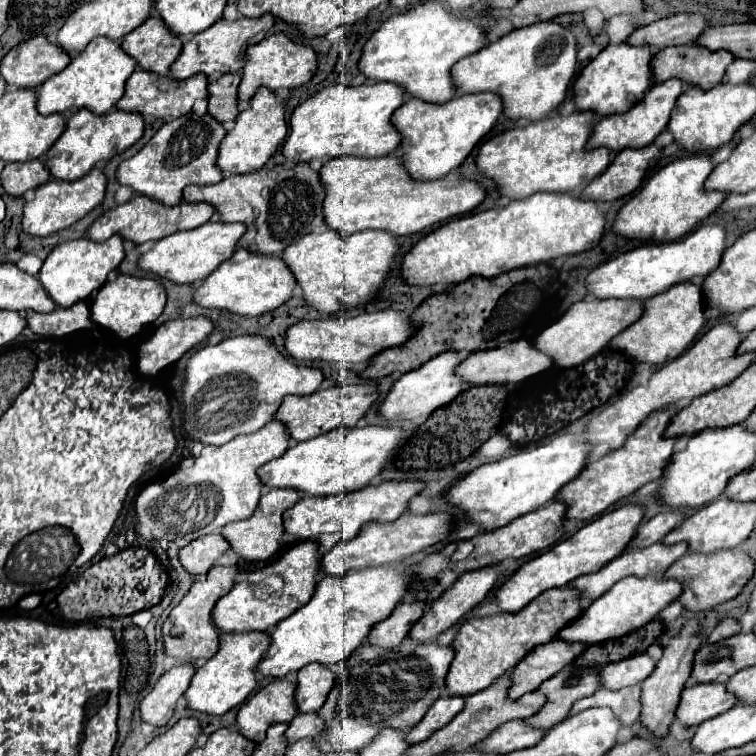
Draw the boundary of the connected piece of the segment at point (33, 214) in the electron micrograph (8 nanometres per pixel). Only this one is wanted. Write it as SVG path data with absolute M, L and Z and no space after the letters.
M93 168L85 176L67 182L67 180L51 180L45 182L43 186L37 188L35 200L25 204L23 210L23 230L33 234L33 236L49 236L53 232L59 232L83 216L87 216L95 206L99 206L105 198L105 188L107 188L107 176L103 174L101 168Z

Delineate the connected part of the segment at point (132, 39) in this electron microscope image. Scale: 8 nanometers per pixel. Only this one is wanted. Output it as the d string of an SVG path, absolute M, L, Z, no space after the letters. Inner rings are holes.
M151 16L123 38L121 48L131 54L143 70L153 70L157 74L169 76L171 64L183 50L183 40L181 36L169 32L161 18Z

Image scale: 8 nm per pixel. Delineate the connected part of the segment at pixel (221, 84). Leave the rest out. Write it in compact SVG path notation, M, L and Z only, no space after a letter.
M241 72L223 74L215 82L209 84L209 108L207 112L213 114L219 122L231 124L239 114L239 98L237 88L241 82Z

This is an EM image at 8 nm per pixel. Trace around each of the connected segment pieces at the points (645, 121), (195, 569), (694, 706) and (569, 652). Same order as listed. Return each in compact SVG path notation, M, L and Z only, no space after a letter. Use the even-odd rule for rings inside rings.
M671 78L667 82L653 84L651 90L645 94L645 98L641 102L637 102L631 110L601 118L597 122L597 126L593 128L593 138L589 138L589 148L607 146L609 150L619 152L625 148L643 148L647 144L653 144L653 140L667 128L671 110L675 108L681 92L683 92L683 82L679 78Z
M207 534L203 538L195 538L185 548L181 548L179 558L191 574L205 574L227 550L229 542L221 534Z
M725 682L697 684L683 690L675 714L683 726L697 726L731 710L737 702L737 696L725 688Z
M559 638L533 648L527 654L525 662L519 662L519 666L515 666L515 670L511 672L513 674L513 686L509 688L511 698L519 698L529 690L537 690L541 682L549 680L563 666L573 664L573 660L583 650L585 650L585 644L567 642Z

